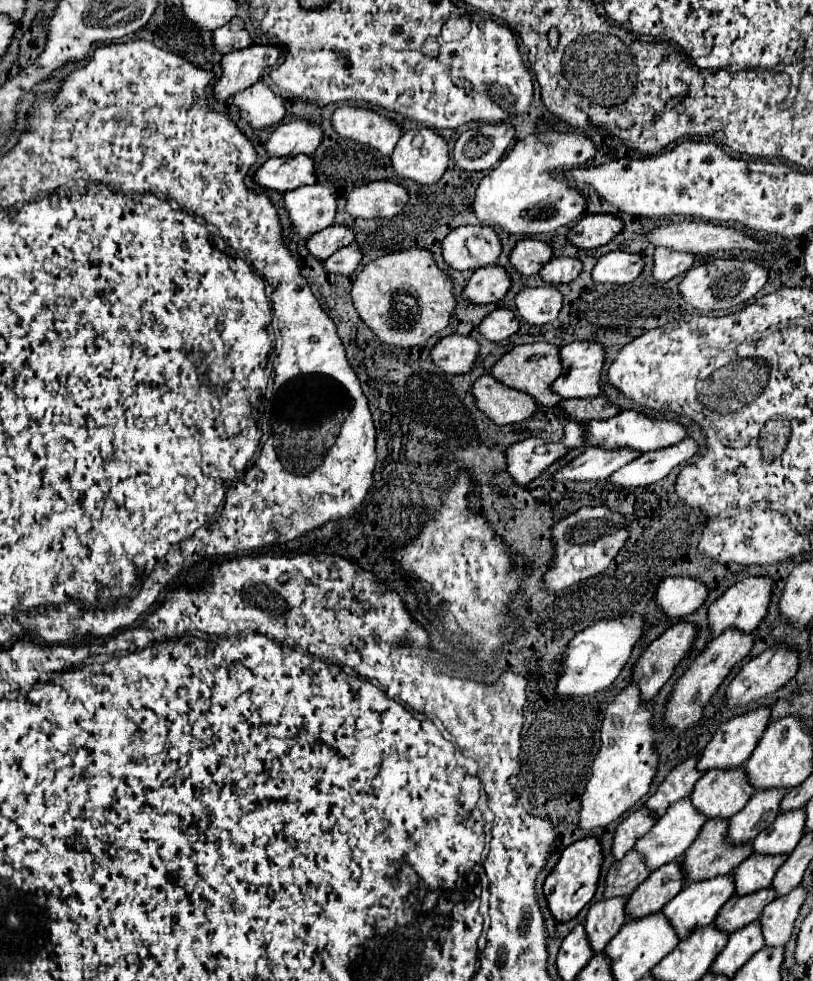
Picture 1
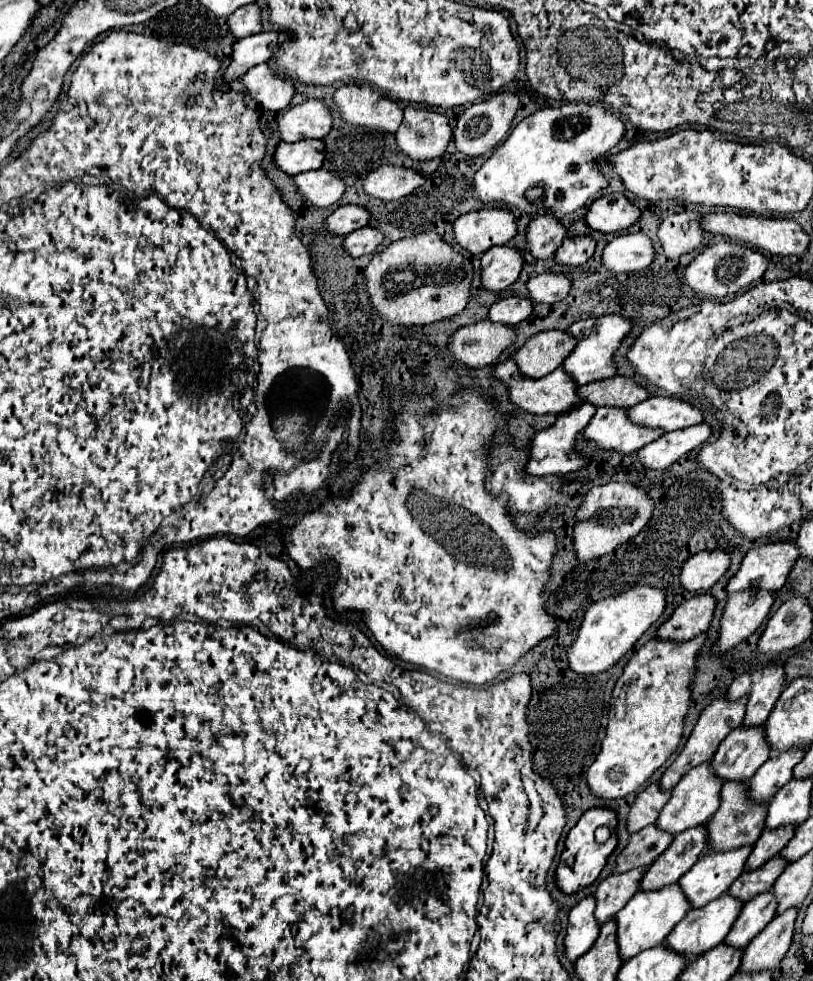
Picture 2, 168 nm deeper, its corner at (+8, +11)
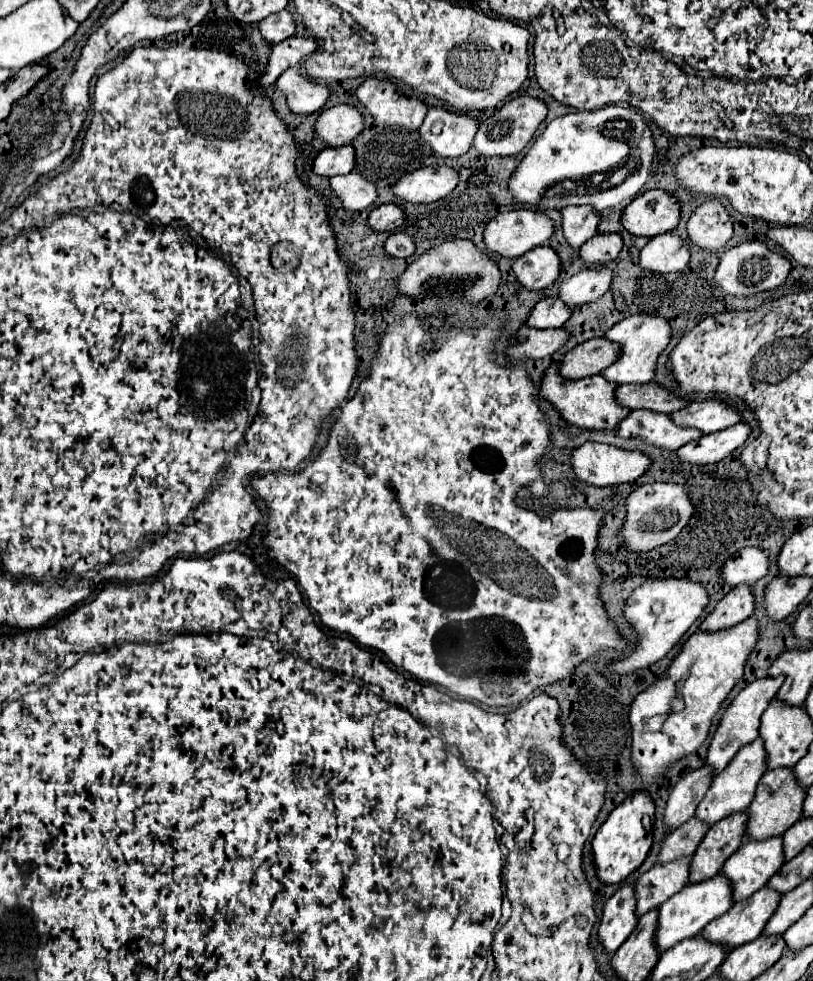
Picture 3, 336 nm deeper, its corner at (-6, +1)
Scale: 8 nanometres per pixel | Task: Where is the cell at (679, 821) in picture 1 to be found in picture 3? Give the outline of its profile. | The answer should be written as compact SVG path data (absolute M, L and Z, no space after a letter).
M757 738L751 744L743 746L735 754L735 758L727 764L727 768L715 776L715 780L713 780L711 788L707 790L705 798L701 800L695 816L703 818L703 822L707 822L707 824L715 824L733 812L745 812L749 808L749 804L755 796L757 784L765 772L767 772L767 752L763 746L763 738Z

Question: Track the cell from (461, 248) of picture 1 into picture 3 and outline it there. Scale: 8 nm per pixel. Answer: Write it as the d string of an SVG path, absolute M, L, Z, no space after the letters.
M511 210L511 212L501 212L497 214L485 228L485 246L491 252L497 252L501 256L507 258L519 258L525 252L545 244L553 234L553 220L547 218L541 212L533 212L533 210Z

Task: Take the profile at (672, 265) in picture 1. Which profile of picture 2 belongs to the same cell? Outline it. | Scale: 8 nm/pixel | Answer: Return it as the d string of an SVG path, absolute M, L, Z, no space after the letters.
M683 210L673 216L667 216L661 222L657 236L659 236L665 258L669 260L681 258L683 254L695 250L701 244L703 232L695 224L697 216L699 212L695 210Z

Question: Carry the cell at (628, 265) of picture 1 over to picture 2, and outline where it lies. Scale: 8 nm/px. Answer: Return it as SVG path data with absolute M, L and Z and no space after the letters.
M641 232L621 234L605 246L601 260L611 272L637 272L653 262L653 244Z

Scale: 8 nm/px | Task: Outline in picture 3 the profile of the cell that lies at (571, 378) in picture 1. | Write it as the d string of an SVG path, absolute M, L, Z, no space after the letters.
M635 314L631 318L625 318L623 322L619 322L619 326L613 326L609 330L607 338L621 344L621 356L615 364L611 364L607 370L603 370L603 376L617 384L629 384L629 382L643 384L643 382L651 382L655 378L657 358L671 340L671 324L667 318L661 318L661 316Z

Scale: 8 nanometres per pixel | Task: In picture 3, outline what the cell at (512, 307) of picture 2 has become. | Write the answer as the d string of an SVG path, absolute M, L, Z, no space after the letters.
M559 296L545 298L533 308L533 312L527 320L527 326L533 326L533 328L561 328L571 318L571 314L573 314L571 306L567 306Z

